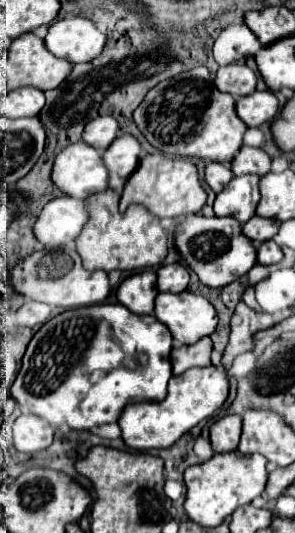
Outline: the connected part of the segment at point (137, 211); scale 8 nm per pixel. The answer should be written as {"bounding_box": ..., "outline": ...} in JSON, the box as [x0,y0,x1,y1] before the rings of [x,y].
{"bounding_box":[77,190,167,270],"outline":[[[105,190],[85,198],[85,208],[89,212],[89,222],[77,236],[77,252],[83,260],[85,270],[137,270],[159,266],[167,256],[167,234],[161,228],[157,216],[149,214],[143,206],[131,206],[125,214],[117,210],[119,194]]]}

